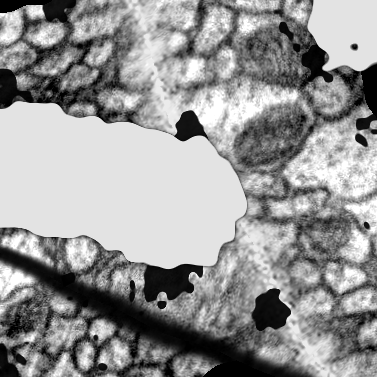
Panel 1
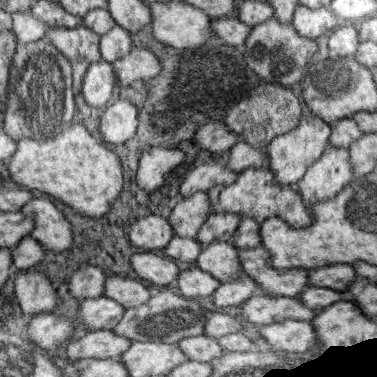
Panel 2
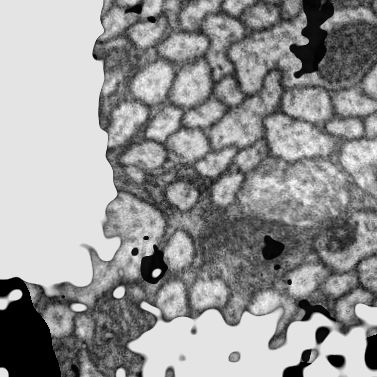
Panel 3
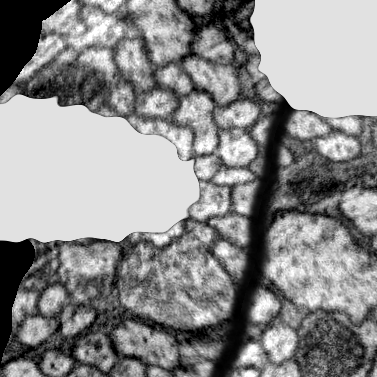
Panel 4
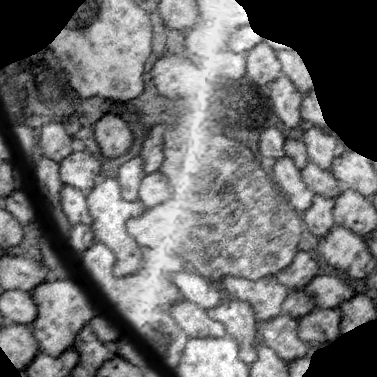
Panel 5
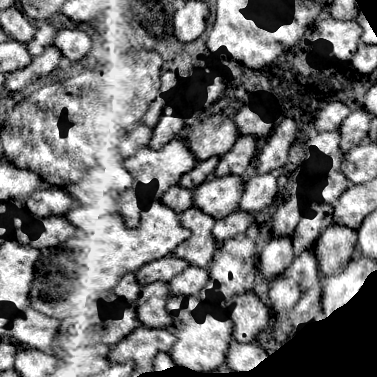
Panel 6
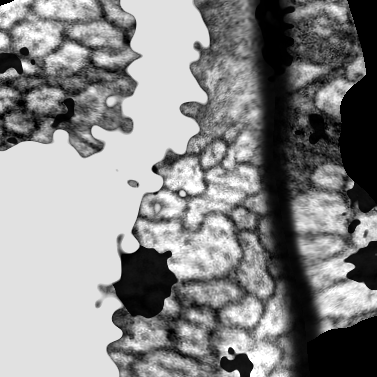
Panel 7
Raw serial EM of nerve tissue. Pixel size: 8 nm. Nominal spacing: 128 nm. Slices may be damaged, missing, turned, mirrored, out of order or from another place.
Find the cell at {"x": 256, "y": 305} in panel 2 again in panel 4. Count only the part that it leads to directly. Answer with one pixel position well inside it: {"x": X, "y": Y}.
{"x": 219, "y": 81}

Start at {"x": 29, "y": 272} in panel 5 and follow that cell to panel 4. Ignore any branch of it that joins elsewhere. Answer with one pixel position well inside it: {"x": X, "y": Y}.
{"x": 209, "y": 43}

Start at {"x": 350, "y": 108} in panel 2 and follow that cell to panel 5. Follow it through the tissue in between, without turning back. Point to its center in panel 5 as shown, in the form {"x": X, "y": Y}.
{"x": 266, "y": 296}

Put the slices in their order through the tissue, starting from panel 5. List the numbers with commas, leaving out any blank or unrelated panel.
5, 7, 6, 1, 4, 3, 2

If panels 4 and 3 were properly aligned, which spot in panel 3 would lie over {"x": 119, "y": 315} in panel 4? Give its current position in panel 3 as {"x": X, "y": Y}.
{"x": 359, "y": 218}

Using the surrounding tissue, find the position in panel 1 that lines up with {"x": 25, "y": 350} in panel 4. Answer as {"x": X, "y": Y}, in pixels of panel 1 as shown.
{"x": 343, "y": 317}

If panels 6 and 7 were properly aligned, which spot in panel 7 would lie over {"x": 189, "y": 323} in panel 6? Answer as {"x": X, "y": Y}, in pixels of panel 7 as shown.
{"x": 215, "y": 360}

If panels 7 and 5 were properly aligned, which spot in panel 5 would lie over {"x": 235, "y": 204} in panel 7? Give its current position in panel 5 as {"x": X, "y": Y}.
{"x": 107, "y": 239}

